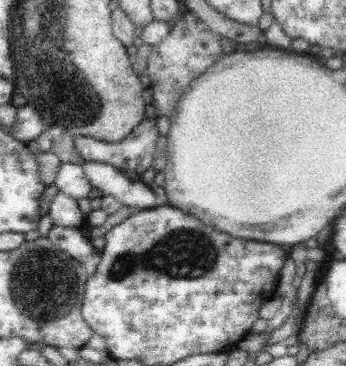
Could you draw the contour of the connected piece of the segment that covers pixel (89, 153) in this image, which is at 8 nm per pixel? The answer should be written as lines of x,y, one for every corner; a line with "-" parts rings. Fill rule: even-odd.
158,116
145,118
120,142
104,142
88,136
77,136
75,137
76,150
79,150
80,156
85,161
105,162
106,164
112,164
117,169
132,170
132,172
141,175
145,170
153,166
155,146
160,135
156,127
157,118

